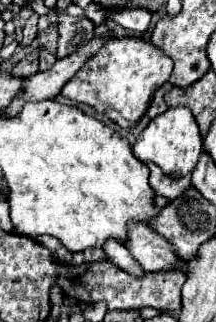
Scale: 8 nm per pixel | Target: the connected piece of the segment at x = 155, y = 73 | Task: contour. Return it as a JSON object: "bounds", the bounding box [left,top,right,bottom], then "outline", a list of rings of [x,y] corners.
{"bounds":[61,37,173,129],"outline":[[[121,37],[109,39],[97,55],[87,59],[87,63],[65,83],[61,93],[77,103],[87,103],[97,113],[109,117],[119,127],[131,129],[137,125],[141,115],[147,111],[155,91],[167,83],[173,69],[173,59],[163,51],[157,51],[149,39],[143,37]]]}

